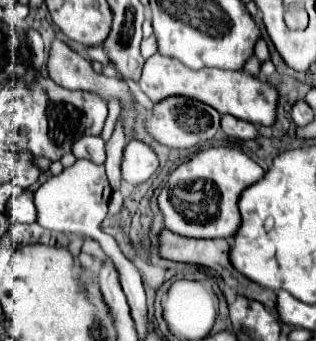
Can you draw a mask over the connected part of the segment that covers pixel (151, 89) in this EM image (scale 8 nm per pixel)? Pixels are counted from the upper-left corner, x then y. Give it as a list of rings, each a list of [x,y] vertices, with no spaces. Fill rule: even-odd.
[[[153,54],[145,66],[143,76],[139,80],[141,90],[151,98],[151,102],[161,102],[161,98],[181,94],[187,98],[197,98],[219,110],[219,114],[233,114],[245,122],[273,126],[277,120],[277,104],[279,92],[267,80],[247,74],[245,70],[221,70],[221,68],[201,68],[191,70],[175,58],[165,58],[161,54]]]

